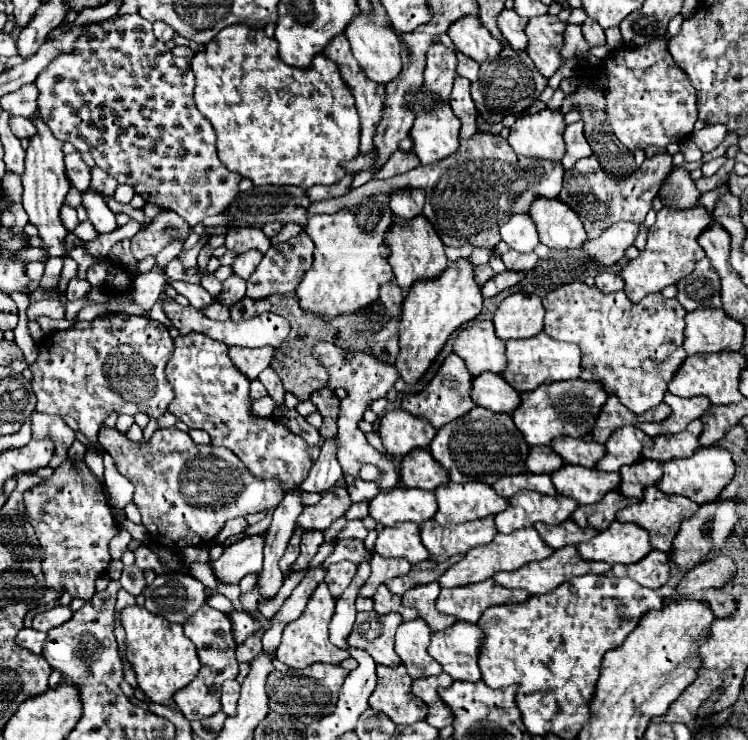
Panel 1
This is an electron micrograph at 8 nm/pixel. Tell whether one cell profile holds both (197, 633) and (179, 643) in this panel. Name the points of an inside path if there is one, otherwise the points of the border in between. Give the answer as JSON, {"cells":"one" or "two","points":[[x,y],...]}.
{"cells":"two","points":[[176,708],[173,696],[179,690],[186,687],[186,685],[192,683],[200,670],[196,646],[184,635],[183,624]]}

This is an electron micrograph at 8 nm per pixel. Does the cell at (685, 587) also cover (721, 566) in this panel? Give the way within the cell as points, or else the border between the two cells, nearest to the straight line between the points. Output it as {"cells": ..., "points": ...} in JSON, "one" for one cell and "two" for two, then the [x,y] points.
{"cells":"one","points":[[704,581]]}

